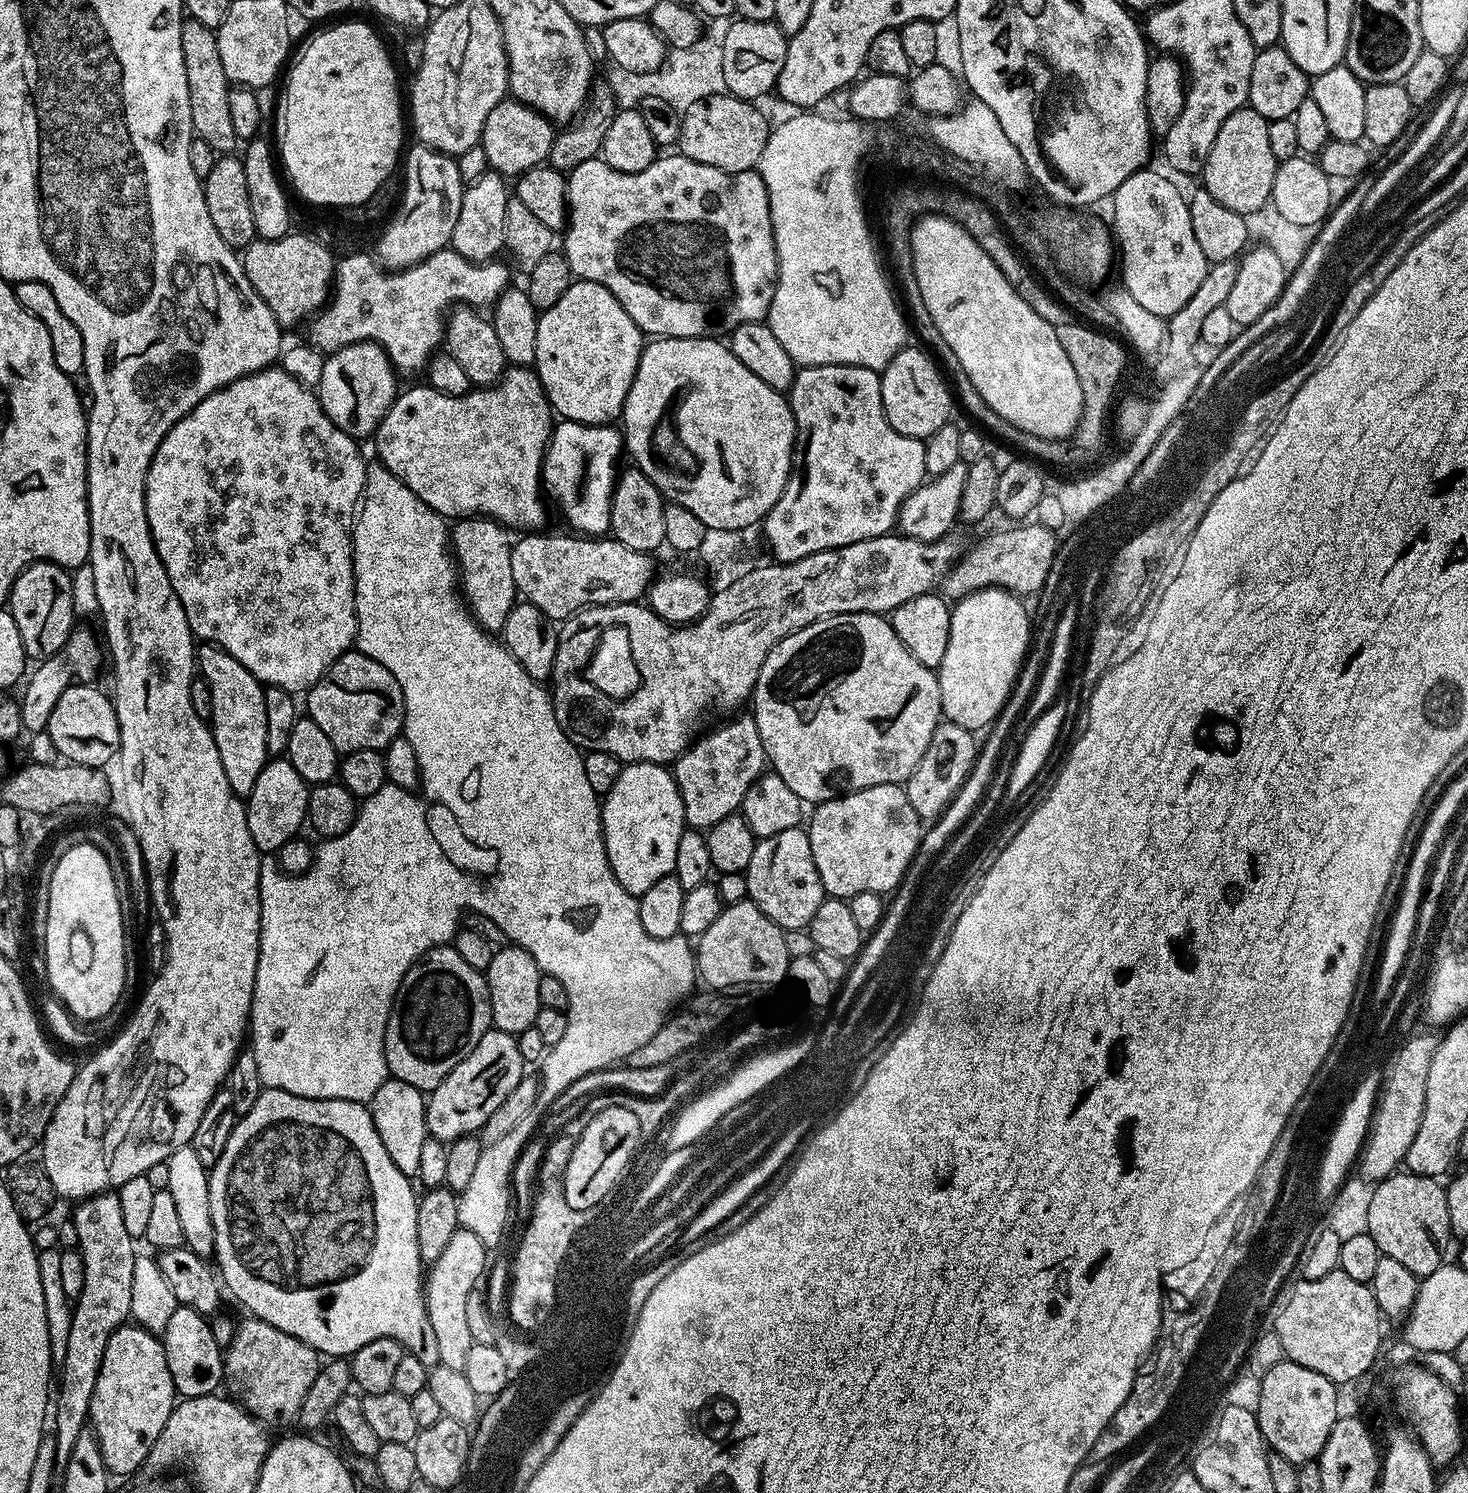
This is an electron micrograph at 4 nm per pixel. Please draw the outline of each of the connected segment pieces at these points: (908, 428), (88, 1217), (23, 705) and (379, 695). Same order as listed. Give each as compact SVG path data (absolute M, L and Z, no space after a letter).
M905 346L900 349L900 353L880 372L880 389L882 406L890 426L894 426L898 434L925 441L943 424L949 423L951 416L948 415L952 412L954 396L950 391L949 381L938 367L937 361L923 347L920 348Z
M115 1191L92 1196L77 1203L75 1208L76 1213L71 1213L70 1219L74 1222L74 1230L78 1230L78 1250L86 1266L86 1283L67 1321L66 1358L58 1368L58 1383L50 1408L50 1435L57 1455L56 1467L60 1470L70 1462L78 1434L89 1427L90 1398L94 1398L94 1385L98 1382L98 1370L102 1370L106 1342L110 1342L110 1334L124 1327L132 1315L134 1262L138 1255L137 1241L132 1240L126 1231Z
M75 627L66 646L50 659L41 661L33 673L29 673L19 706L22 710L23 726L27 733L43 732L47 729L50 713L54 705L61 698L66 689L74 683L89 684L95 681L100 670L100 664L104 659L104 652L95 636L88 630Z
M358 650L343 652L324 672L324 677L308 689L307 715L334 742L337 753L347 754L354 750L383 750L402 735L404 730L404 691L382 666Z

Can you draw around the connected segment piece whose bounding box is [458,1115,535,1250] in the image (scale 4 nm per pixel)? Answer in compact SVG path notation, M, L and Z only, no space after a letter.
M533 1115L528 1116L518 1126L514 1126L509 1134L502 1134L498 1142L487 1145L482 1158L478 1158L474 1175L470 1177L470 1186L458 1193L460 1227L475 1234L483 1242L485 1249L492 1250L504 1236L504 1227L508 1224L508 1203L512 1200L512 1192L508 1189L508 1183L512 1180L512 1167L534 1130L534 1121Z

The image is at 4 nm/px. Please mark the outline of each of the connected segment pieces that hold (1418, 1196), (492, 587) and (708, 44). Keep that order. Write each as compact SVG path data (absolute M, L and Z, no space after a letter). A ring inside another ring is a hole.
M1400 1170L1375 1185L1370 1201L1366 1231L1378 1242L1380 1255L1395 1258L1417 1278L1431 1275L1444 1263L1444 1250L1452 1240L1445 1187L1438 1183L1435 1177Z
M466 516L457 519L450 528L450 551L458 569L458 588L468 605L468 611L487 632L496 634L506 622L506 614L518 602L514 573L510 566L513 537L509 529L487 516Z
M713 19L708 28L703 31L702 38L704 43L697 47L684 47L673 49L665 59L665 62L650 72L626 71L625 68L616 68L612 70L611 76L608 76L612 92L615 96L616 105L619 109L633 107L637 105L642 97L658 97L665 99L670 103L674 110L682 114L694 104L701 101L704 97L723 95L727 88L725 86L725 75L722 72L722 50L725 46L726 30L729 29L731 21L729 19Z

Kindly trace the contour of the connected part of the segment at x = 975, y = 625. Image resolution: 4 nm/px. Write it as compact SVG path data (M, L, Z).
M983 588L955 601L950 642L946 642L946 654L942 654L938 669L940 711L947 723L987 729L1000 714L1016 684L1033 635L1030 608L1024 604L1021 597L1005 588Z

